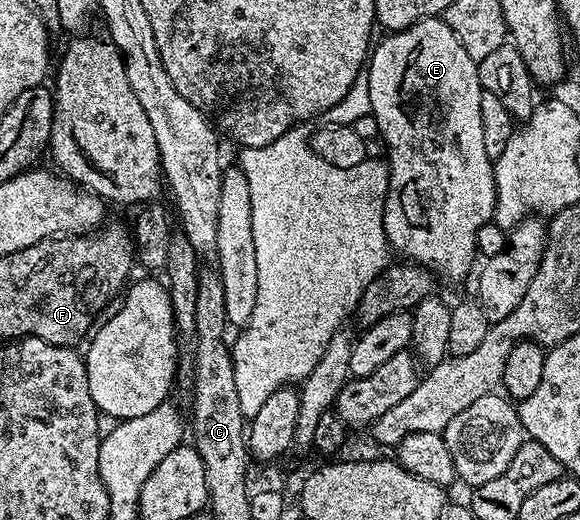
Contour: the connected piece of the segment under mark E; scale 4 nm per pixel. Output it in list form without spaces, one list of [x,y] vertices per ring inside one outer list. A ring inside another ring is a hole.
[[[435,16],[423,18],[410,28],[386,37],[378,44],[376,41],[368,57],[367,75],[371,94],[369,110],[378,123],[380,139],[389,147],[389,189],[383,214],[389,247],[401,255],[398,257],[423,265],[438,277],[461,280],[474,271],[473,259],[479,256],[479,226],[490,223],[496,210],[494,161],[487,158],[483,146],[483,89],[477,73],[478,61],[463,50],[463,42],[459,42],[451,26]]]

